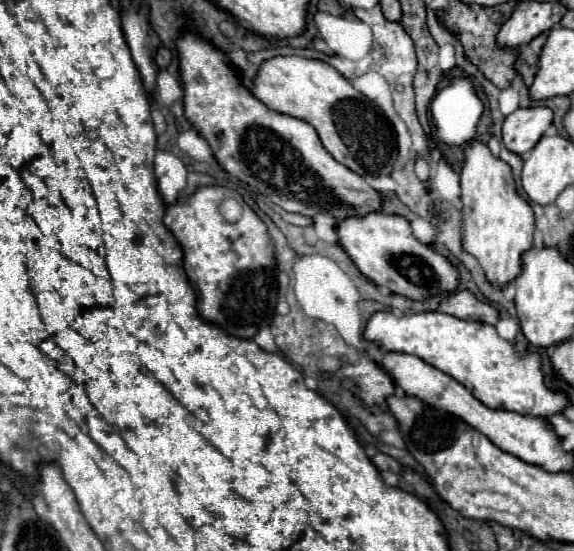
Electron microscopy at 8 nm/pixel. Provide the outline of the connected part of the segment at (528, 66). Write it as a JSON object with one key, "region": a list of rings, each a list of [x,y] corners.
{"region":[[[546,34],[536,36],[528,46],[522,46],[522,48],[520,48],[520,56],[518,56],[518,60],[514,62],[514,68],[516,68],[516,72],[522,76],[522,80],[524,80],[526,86],[530,86],[532,80],[534,80],[538,56],[540,56],[540,50],[542,50],[544,42],[546,42]]]}

